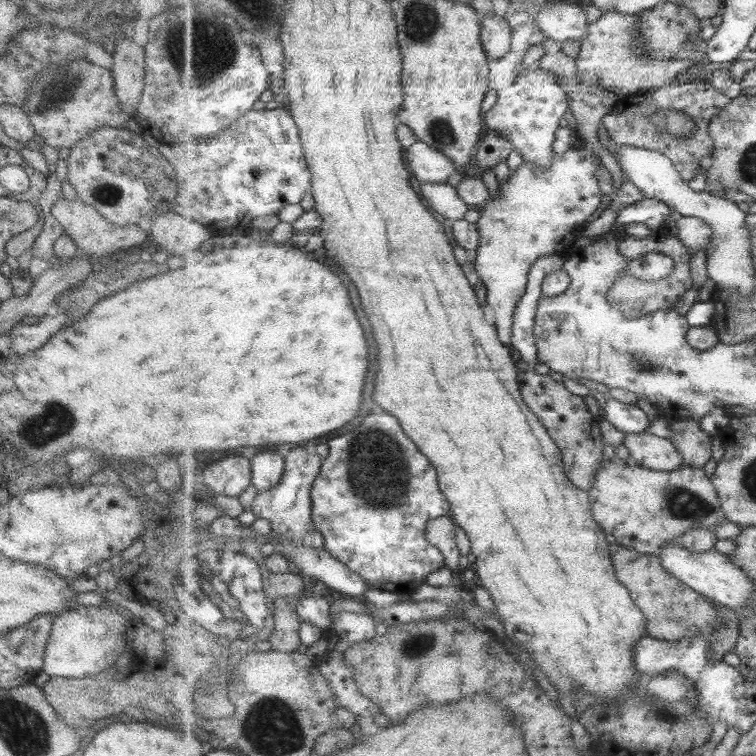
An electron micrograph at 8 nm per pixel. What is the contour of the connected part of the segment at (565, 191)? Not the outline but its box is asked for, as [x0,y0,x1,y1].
[474,140,602,346]

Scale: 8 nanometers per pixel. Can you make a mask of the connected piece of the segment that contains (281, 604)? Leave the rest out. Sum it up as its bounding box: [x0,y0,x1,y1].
[269,598,302,653]

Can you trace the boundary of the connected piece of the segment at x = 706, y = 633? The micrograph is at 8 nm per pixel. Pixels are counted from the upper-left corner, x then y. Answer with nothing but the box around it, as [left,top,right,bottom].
[610,541,741,659]

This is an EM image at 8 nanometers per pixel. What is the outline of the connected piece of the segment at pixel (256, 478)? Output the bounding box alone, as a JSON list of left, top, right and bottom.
[252,450,286,492]

